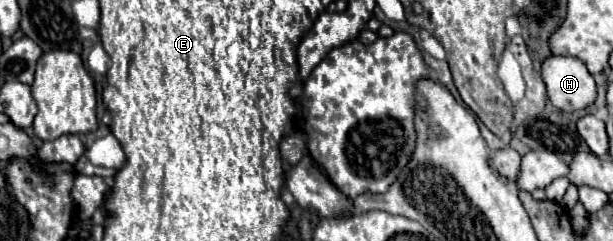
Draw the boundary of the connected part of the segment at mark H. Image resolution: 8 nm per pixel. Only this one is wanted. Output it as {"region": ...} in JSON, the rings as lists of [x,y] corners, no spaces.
{"region":[[[551,55],[541,63],[541,79],[547,87],[549,101],[561,109],[561,111],[579,111],[585,109],[589,103],[595,101],[597,87],[587,71],[587,67],[577,57],[565,57],[565,55]]]}

